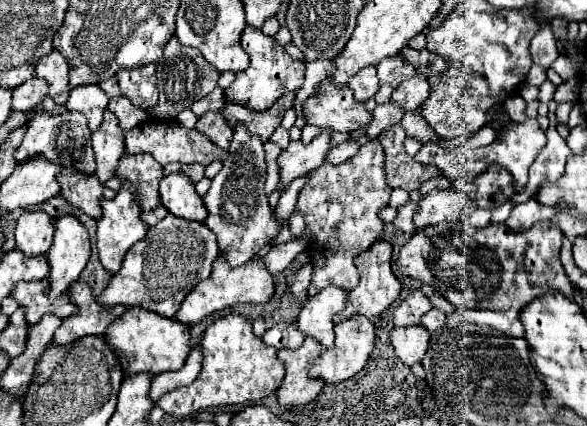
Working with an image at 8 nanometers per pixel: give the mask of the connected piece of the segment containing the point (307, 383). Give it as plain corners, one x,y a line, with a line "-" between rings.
305,337
299,349
281,349
279,359
285,365
285,379
277,391
279,405
283,409
293,409
297,405
305,405
317,397
323,389
321,379
311,379
309,369
311,363
325,351
321,343
311,337

